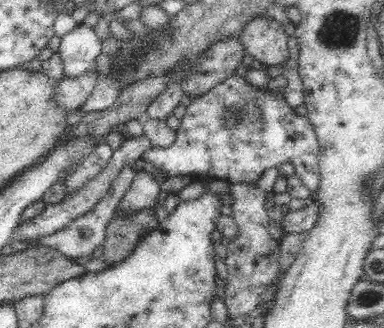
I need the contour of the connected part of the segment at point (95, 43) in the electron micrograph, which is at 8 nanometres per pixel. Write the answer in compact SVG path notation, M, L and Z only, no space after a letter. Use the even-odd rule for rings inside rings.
M77 24L59 39L57 47L63 61L62 77L76 77L94 66L101 54L101 39L93 28Z

